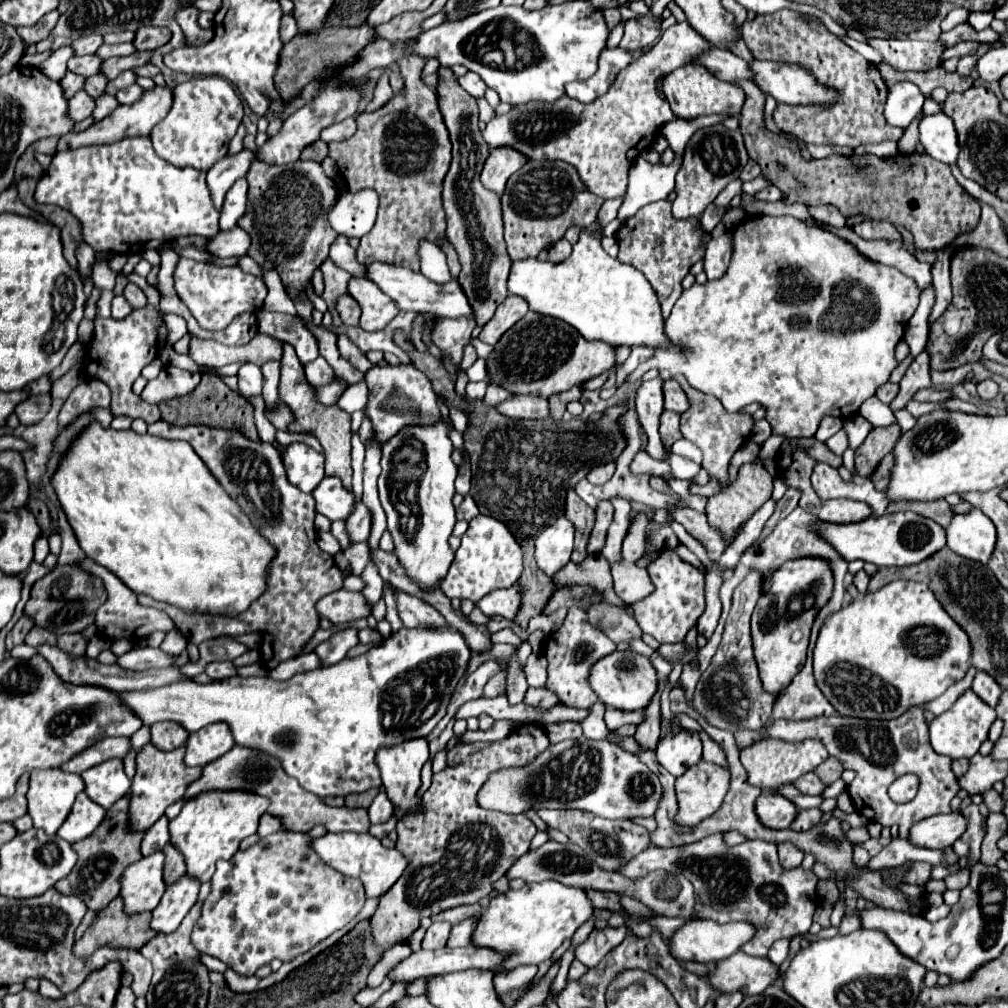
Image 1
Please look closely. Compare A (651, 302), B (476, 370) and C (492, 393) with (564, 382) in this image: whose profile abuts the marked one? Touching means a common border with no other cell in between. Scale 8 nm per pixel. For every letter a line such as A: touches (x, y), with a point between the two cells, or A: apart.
A: touches (572, 326)
B: touches (486, 369)
C: touches (500, 385)

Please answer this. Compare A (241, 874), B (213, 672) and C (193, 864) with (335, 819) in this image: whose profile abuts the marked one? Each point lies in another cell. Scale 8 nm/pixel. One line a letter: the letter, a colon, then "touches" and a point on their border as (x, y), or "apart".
A: touches (295, 831)
B: apart
C: touches (234, 790)

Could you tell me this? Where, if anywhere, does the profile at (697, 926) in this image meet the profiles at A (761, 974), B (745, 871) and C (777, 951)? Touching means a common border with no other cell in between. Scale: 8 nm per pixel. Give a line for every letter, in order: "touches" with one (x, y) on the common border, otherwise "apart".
A: touches (725, 957)
B: touches (730, 922)
C: apart

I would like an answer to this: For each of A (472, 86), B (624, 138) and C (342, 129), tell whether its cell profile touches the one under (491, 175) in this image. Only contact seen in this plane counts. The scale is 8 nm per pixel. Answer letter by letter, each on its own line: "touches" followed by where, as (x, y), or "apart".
A: apart
B: touches (512, 149)
C: apart

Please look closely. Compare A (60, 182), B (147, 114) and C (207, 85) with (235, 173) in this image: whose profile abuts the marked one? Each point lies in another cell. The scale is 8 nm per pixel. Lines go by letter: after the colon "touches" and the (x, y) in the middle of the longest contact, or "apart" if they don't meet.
A: touches (210, 192)
B: apart
C: touches (217, 161)

